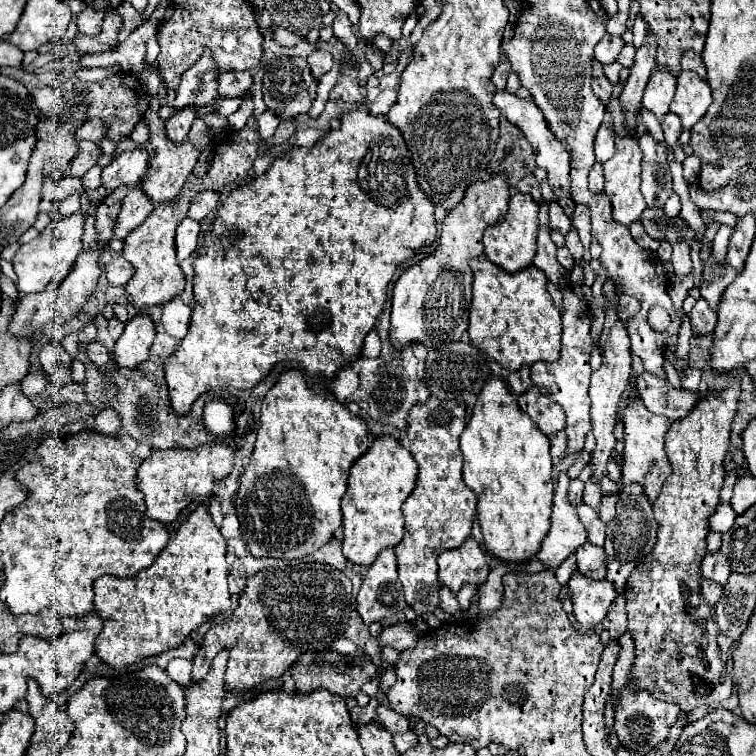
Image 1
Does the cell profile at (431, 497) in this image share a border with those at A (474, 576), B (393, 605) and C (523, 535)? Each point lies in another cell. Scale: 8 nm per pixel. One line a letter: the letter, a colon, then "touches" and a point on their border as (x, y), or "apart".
A: touches (445, 551)
B: touches (398, 577)
C: touches (461, 470)

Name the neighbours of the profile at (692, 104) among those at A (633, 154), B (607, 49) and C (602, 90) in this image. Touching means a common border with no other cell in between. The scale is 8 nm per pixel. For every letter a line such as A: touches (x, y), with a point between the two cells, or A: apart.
A: apart
B: apart
C: apart

